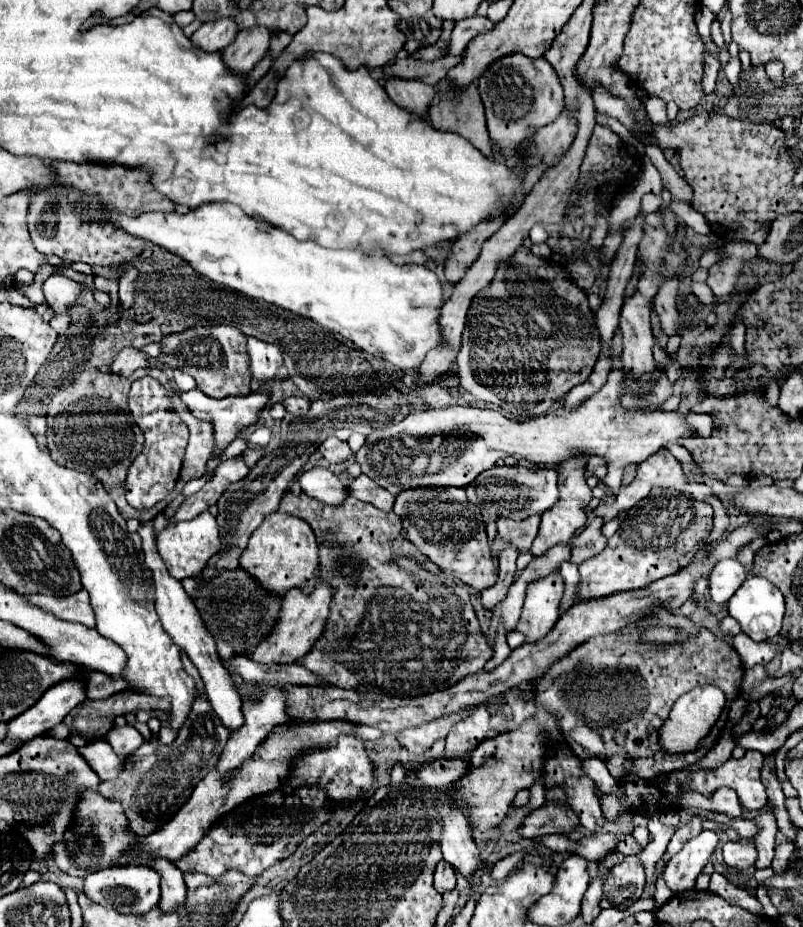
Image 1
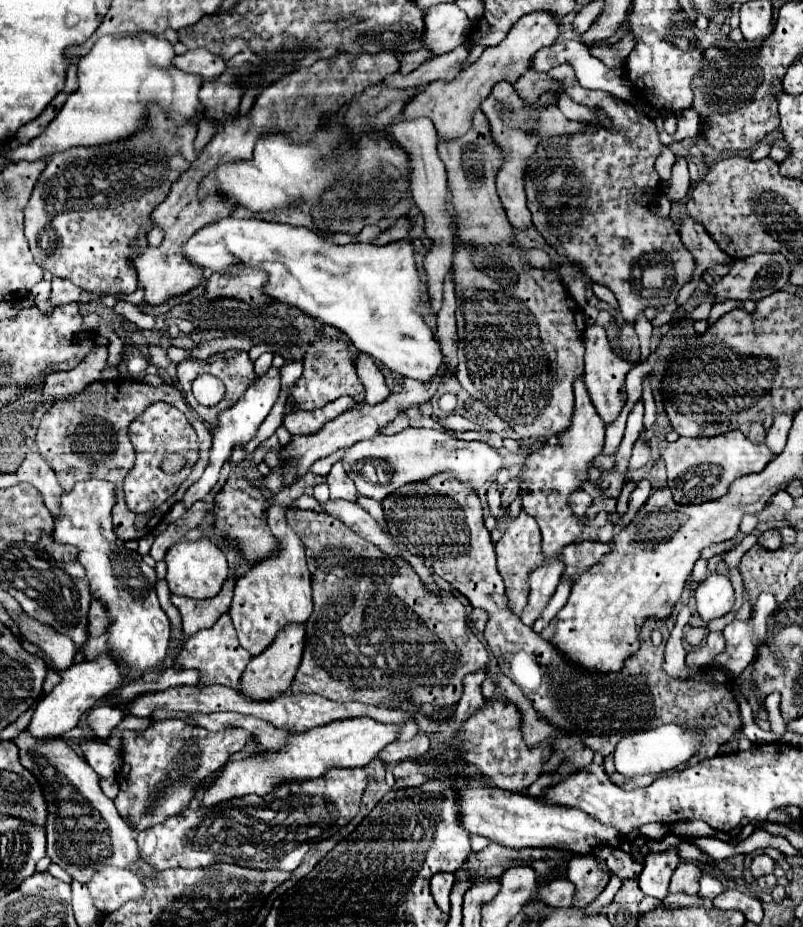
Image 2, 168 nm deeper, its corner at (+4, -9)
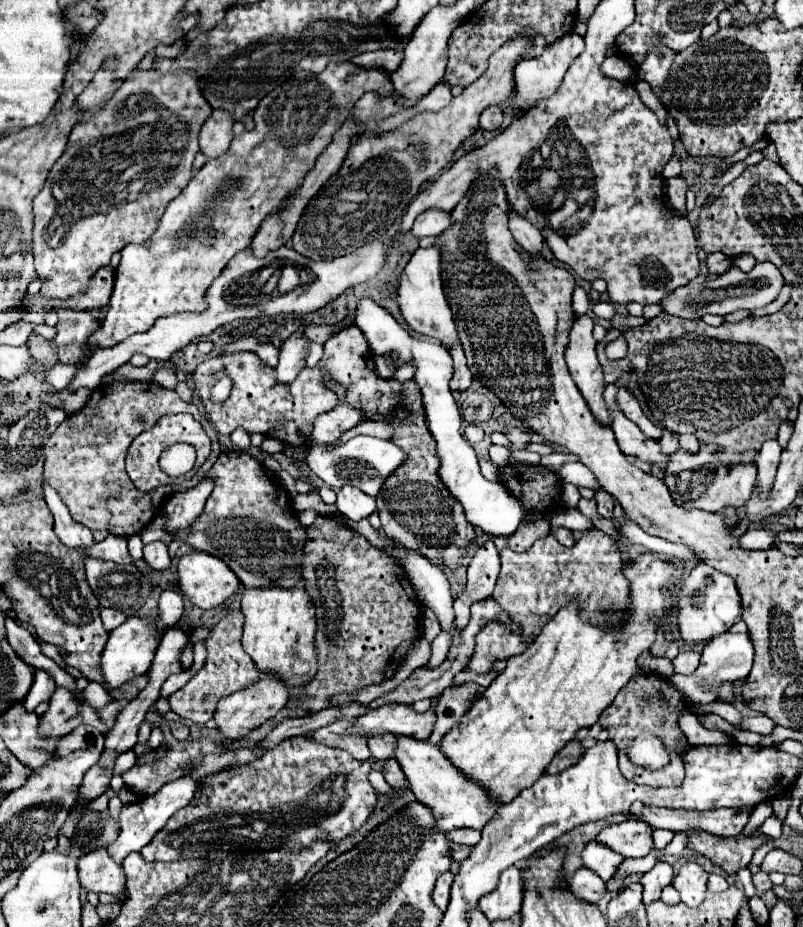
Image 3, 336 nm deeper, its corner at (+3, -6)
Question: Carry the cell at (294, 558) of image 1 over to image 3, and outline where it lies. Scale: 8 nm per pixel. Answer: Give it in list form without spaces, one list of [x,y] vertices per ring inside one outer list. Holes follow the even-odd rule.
[[[246,587],[242,591],[242,613],[246,617],[242,647],[260,671],[274,671],[288,685],[296,687],[314,677],[316,651],[312,641],[316,633],[316,615],[304,587]]]

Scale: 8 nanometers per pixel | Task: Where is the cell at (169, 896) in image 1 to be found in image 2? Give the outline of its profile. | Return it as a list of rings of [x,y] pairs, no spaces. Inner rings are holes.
[[[25,730],[13,742],[19,748],[21,764],[37,776],[47,800],[47,856],[51,862],[59,864],[79,882],[89,882],[105,866],[129,868],[129,864],[135,864],[143,876],[157,874],[151,864],[139,858],[135,830],[125,824],[113,800],[99,788],[99,776],[61,736],[35,738]]]

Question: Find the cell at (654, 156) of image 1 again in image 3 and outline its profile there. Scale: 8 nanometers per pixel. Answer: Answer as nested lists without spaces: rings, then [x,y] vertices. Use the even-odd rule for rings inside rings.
[[[712,253],[712,255],[706,257],[706,265],[708,265],[710,273],[722,275],[732,265],[732,261],[726,255],[722,255],[722,253]]]

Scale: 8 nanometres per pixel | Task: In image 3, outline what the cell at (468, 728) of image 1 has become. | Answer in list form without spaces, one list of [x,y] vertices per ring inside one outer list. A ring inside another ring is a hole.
[[[488,623],[476,637],[476,649],[466,671],[488,673],[494,661],[504,661],[512,655],[520,655],[524,649],[526,647],[520,635],[514,635],[496,623]]]

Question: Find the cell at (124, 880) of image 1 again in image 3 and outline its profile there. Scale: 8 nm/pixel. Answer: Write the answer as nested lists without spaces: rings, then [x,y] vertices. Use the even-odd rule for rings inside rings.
[[[106,849],[96,853],[86,853],[78,861],[80,883],[86,891],[92,893],[110,893],[120,895],[126,887],[126,873],[120,863],[116,863]]]

